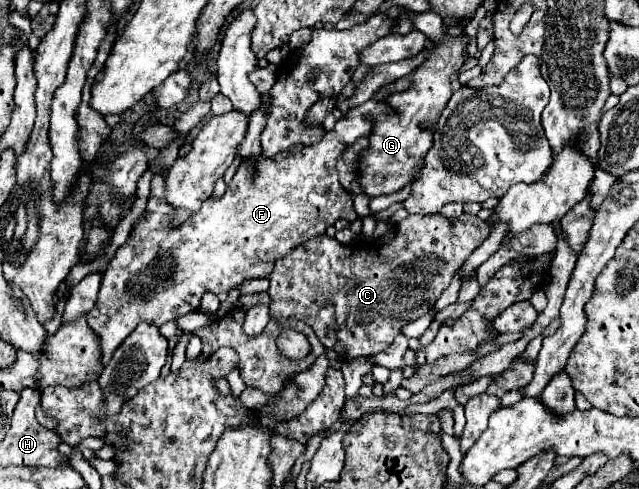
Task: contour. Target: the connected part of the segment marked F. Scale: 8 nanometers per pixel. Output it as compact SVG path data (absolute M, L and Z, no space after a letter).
M369 99L357 109L349 111L343 119L339 119L335 129L327 131L319 143L309 147L297 147L287 155L281 153L275 161L261 157L255 175L253 167L239 165L235 177L227 185L225 195L219 199L207 199L201 209L193 213L181 227L171 225L173 209L165 201L165 179L161 175L155 175L151 181L151 195L147 203L149 215L141 223L137 223L129 239L117 249L113 261L103 273L103 291L99 291L95 307L87 313L87 323L101 343L101 361L109 363L113 351L127 339L129 333L133 333L137 323L157 323L157 327L161 327L167 321L175 321L177 317L193 311L199 305L203 293L223 293L243 283L245 279L269 277L269 271L273 271L273 263L289 255L293 247L305 243L311 237L323 235L325 229L337 219L355 221L357 213L353 209L351 195L345 193L337 181L335 161L343 153L343 149L355 143L359 137L369 137L373 129L373 119L387 113L391 113L389 105L377 99Z

